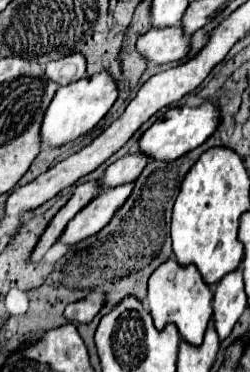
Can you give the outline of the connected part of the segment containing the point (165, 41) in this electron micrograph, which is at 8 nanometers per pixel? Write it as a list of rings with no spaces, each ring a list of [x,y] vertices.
[[[179,26],[163,28],[163,30],[149,30],[137,40],[137,52],[141,58],[153,64],[167,64],[181,60],[189,50],[189,40],[185,38]]]

